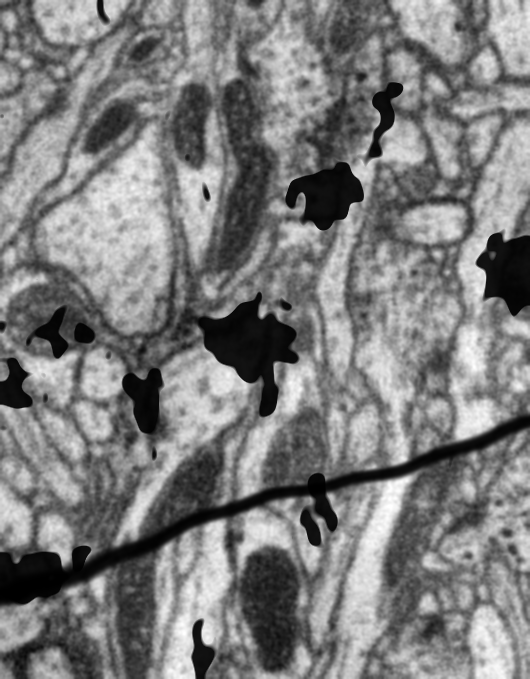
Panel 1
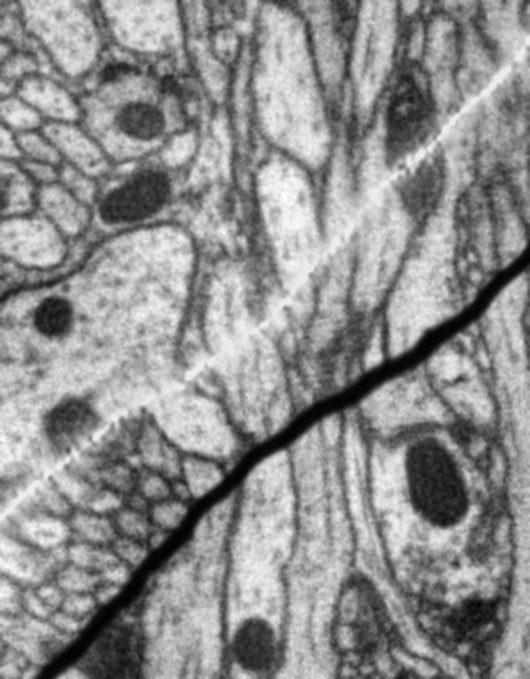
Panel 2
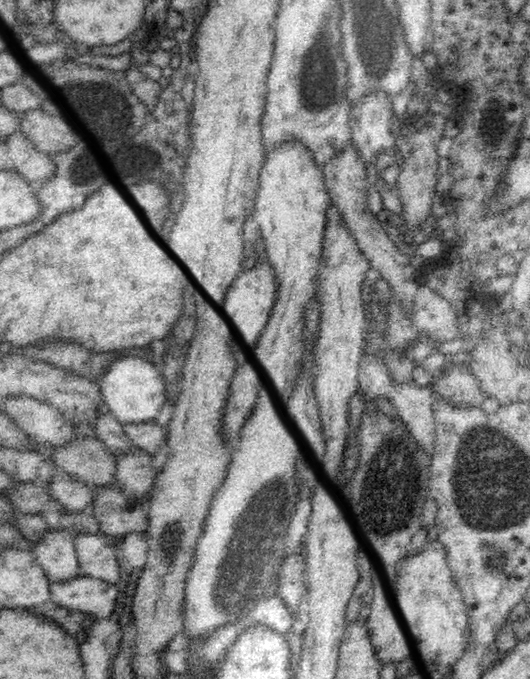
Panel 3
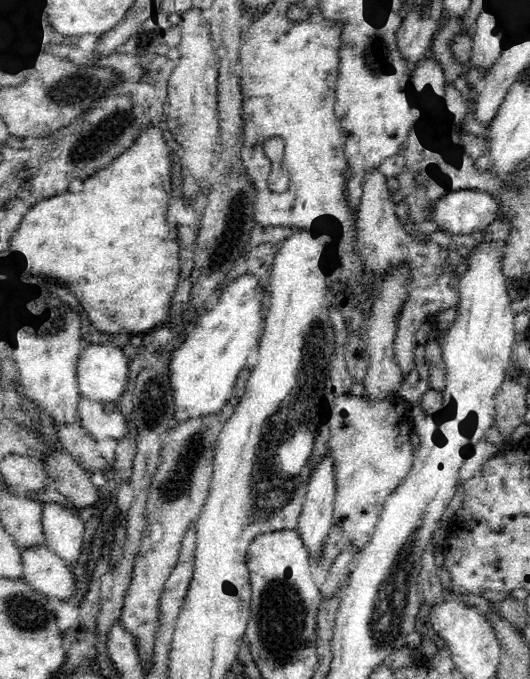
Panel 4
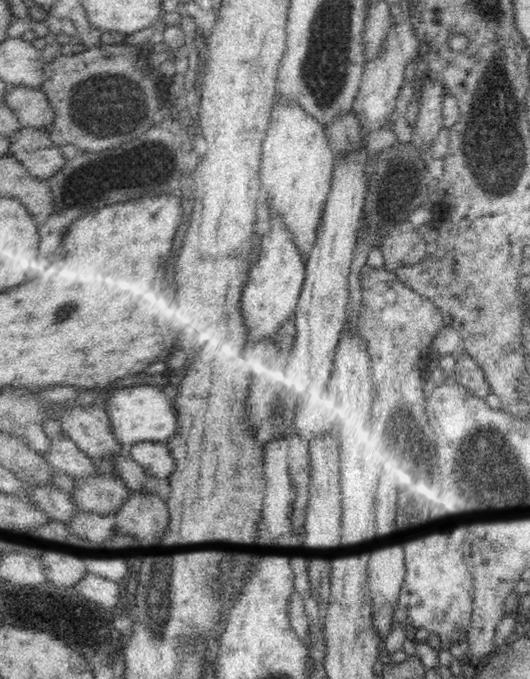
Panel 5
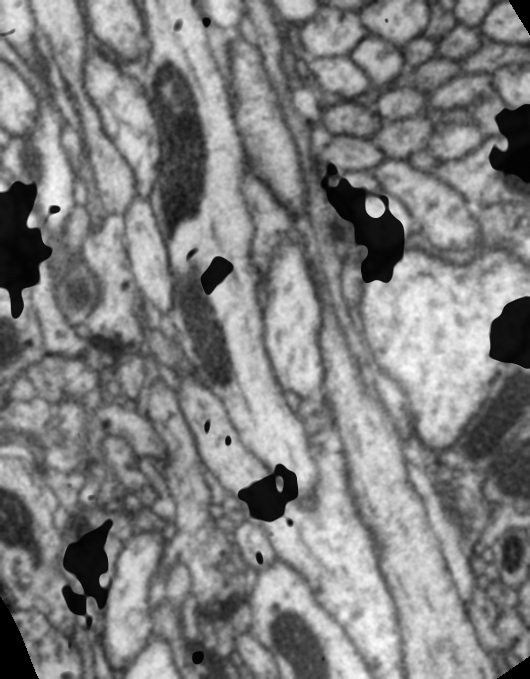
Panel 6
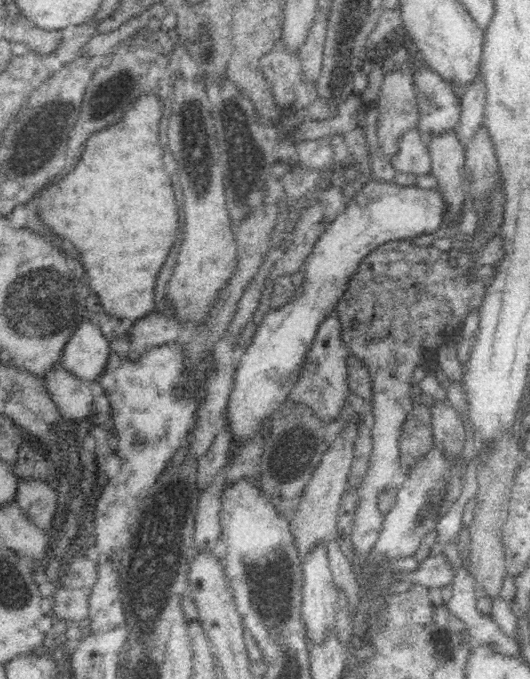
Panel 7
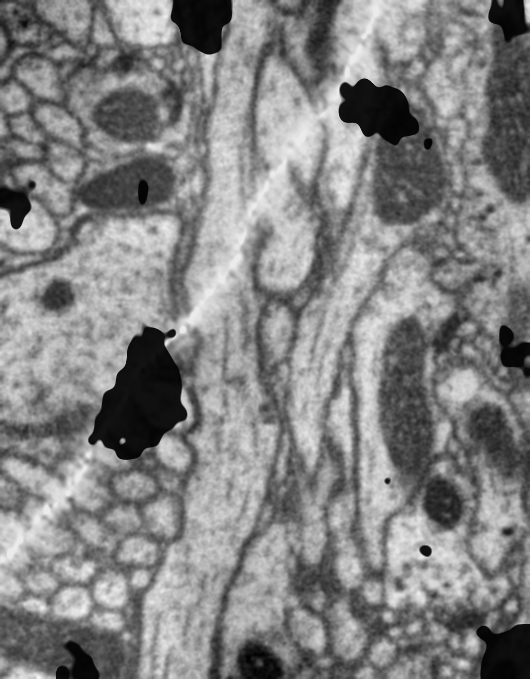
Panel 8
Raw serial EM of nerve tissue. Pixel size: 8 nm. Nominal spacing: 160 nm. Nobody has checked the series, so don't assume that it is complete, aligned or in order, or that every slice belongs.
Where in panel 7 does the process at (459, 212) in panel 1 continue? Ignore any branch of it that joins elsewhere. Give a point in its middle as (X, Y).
(270, 367)

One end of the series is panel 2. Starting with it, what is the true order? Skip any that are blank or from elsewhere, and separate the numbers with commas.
2, 8, 5, 3, 6, 4, 1, 7

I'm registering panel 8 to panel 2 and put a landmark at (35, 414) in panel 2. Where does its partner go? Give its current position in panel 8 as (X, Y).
(35, 397)

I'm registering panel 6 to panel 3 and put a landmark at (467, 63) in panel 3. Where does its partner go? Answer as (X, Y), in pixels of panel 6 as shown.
(220, 678)

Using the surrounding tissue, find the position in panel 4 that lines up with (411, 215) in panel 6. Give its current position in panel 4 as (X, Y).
(79, 375)

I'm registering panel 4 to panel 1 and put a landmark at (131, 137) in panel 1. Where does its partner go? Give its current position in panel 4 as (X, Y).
(127, 127)

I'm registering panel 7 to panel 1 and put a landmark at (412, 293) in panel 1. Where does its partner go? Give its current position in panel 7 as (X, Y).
(411, 280)

